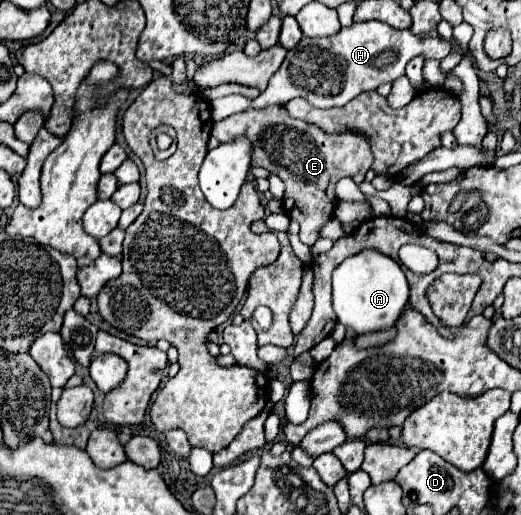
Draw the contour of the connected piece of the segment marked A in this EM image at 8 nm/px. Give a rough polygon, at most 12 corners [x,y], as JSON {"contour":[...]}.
{"contour":[[362,249],[332,275],[334,311],[364,335],[410,299],[400,265]]}

